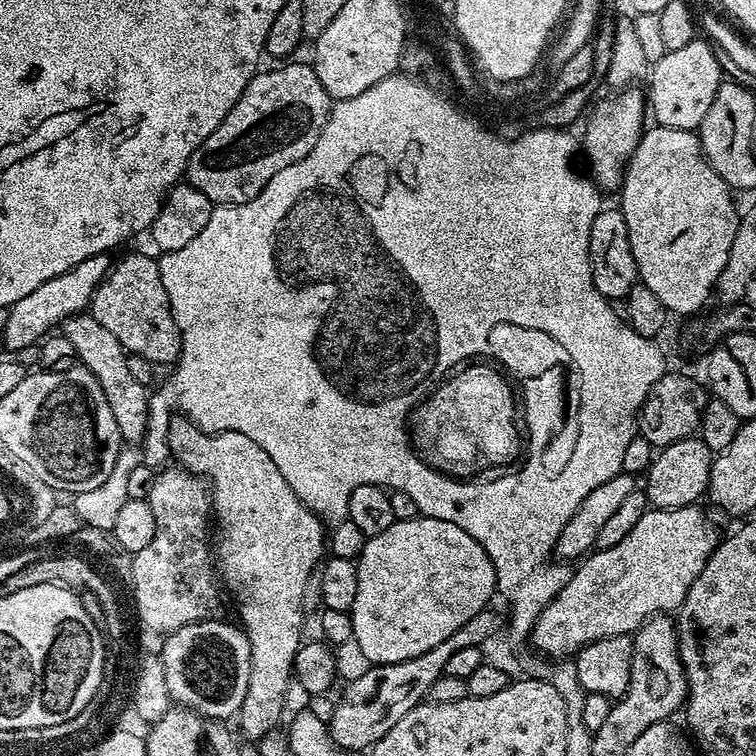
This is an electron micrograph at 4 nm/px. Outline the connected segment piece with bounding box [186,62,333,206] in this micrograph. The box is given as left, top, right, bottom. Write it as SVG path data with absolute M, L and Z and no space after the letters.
M292 62L281 63L284 64L281 68L272 68L269 72L257 71L246 90L242 90L242 98L222 118L218 130L188 159L187 183L202 190L213 205L250 202L278 170L294 166L294 162L314 150L333 101L322 82L318 82L311 63L288 63Z

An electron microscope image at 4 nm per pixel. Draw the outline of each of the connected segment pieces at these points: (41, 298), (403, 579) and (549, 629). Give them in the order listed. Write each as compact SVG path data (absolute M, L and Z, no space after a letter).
M107 255L86 258L86 262L78 262L66 274L58 274L58 278L50 278L50 282L42 282L38 290L26 294L26 298L18 298L8 309L6 326L2 329L4 344L9 353L22 350L22 346L39 344L53 330L59 329L71 316L81 315L91 305L96 287L110 271L110 260Z
M433 516L397 520L382 530L382 534L365 539L356 569L358 594L350 613L352 640L369 665L400 663L426 654L440 642L446 642L470 618L487 609L488 599L498 592L496 568L482 545L454 522L436 520Z
M700 506L649 510L635 524L634 530L630 530L630 534L618 542L618 546L593 551L579 561L580 569L577 567L573 571L566 586L562 586L558 595L544 607L532 627L530 638L536 642L536 648L540 651L537 653L548 658L572 658L584 645L603 636L626 636L635 633L652 616L675 613L686 598L694 578L702 574L717 543L716 528Z

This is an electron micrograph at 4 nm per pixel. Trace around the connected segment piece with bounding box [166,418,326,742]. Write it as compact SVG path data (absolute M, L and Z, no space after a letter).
M173 418L168 423L168 434L166 437L166 443L168 443L168 448L170 451L172 451L172 456L177 465L179 467L183 468L184 471L192 473L194 476L198 476L203 478L206 481L207 487L210 489L210 508L211 511L214 513L214 524L216 527L216 524L218 527L220 527L220 545L215 545L214 552L216 555L216 552L218 555L220 555L220 564L218 560L218 576L219 579L222 581L223 587L226 589L228 587L228 592L230 595L233 596L234 599L236 599L236 612L238 615L240 615L240 620L238 619L239 627L243 628L244 633L248 635L248 641L250 642L250 682L248 683L248 693L246 694L246 698L242 702L242 706L240 707L240 711L238 713L238 721L240 720L240 728L242 731L245 732L246 735L249 736L250 739L252 739L252 742L259 741L260 737L267 734L267 732L273 731L277 727L276 724L280 720L280 715L284 712L284 695L288 692L288 683L291 685L293 683L294 677L292 674L292 663L294 662L294 658L298 654L298 650L300 649L300 645L302 643L302 637L300 637L300 627L304 624L304 591L308 588L308 579L313 579L314 573L317 571L318 565L321 563L322 557L325 555L326 552L326 528L324 532L324 527L326 527L325 521L321 519L321 517L317 516L315 512L312 511L311 508L307 508L306 505L304 505L299 498L294 494L294 490L291 486L288 485L286 482L286 478L282 478L282 474L278 470L278 466L274 466L274 462L270 458L270 454L266 454L266 450L262 450L262 446L258 446L258 442L254 442L250 438L246 438L246 434L238 434L237 432L204 432L202 431L197 424L193 424L191 420L187 418Z

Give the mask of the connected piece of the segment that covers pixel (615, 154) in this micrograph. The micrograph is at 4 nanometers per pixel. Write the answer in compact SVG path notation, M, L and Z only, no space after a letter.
M629 86L623 90L617 91L615 94L608 94L605 100L597 99L591 105L590 111L587 113L586 121L588 125L584 128L584 140L582 136L582 156L589 160L588 168L590 180L601 193L615 193L620 185L624 182L624 169L628 163L628 159L634 154L634 150L638 146L641 136L646 131L646 123L644 124L644 116L646 120L646 96L643 91L639 92L639 87Z

